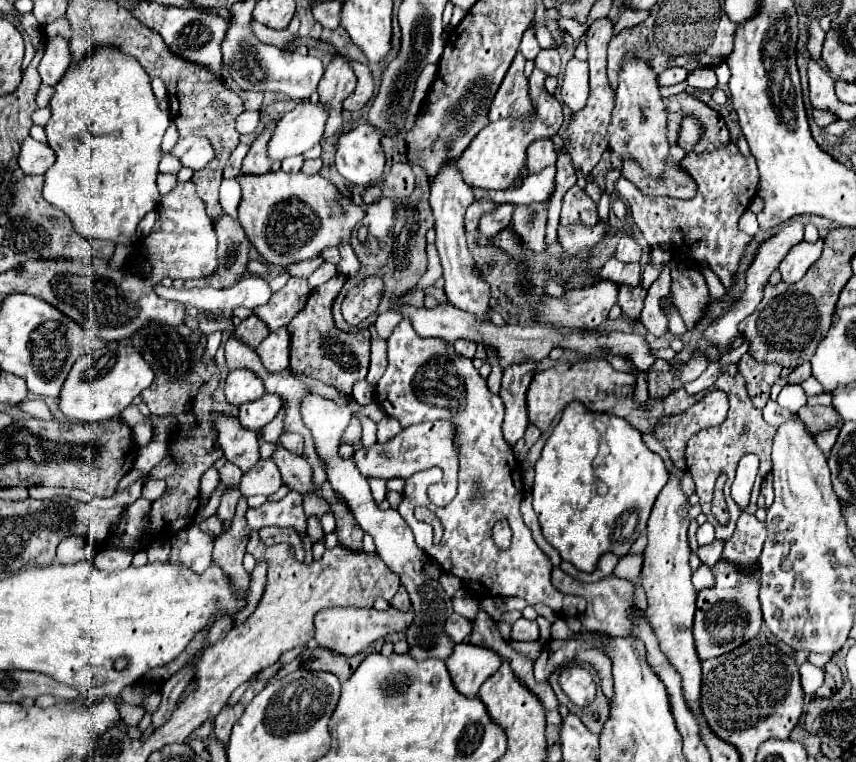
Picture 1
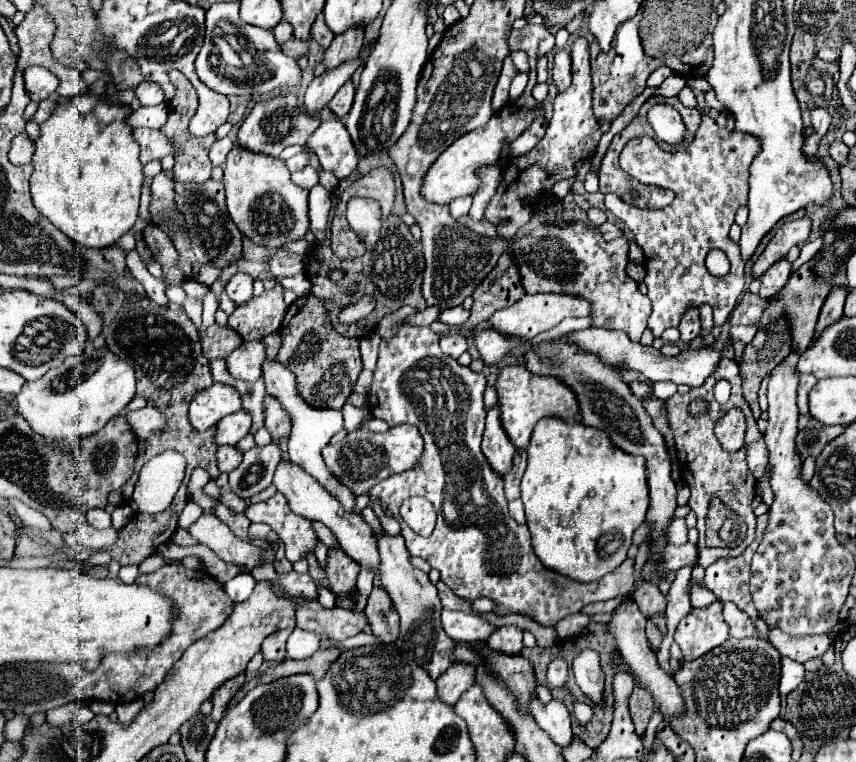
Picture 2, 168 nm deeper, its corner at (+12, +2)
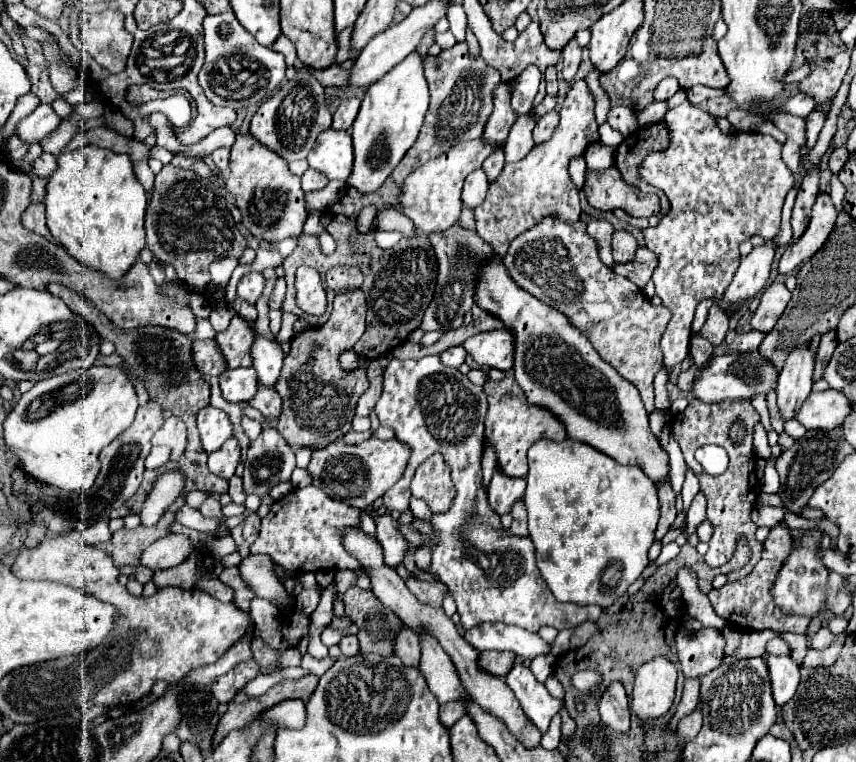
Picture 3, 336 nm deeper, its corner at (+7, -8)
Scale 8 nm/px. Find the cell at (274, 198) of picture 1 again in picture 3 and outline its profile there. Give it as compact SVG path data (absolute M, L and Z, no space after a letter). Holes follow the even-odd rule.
M237 134L237 140L231 146L225 186L235 196L237 208L243 216L241 224L249 230L251 236L269 244L279 244L285 238L299 238L303 234L307 208L299 176L291 174L283 158L255 142L249 134Z

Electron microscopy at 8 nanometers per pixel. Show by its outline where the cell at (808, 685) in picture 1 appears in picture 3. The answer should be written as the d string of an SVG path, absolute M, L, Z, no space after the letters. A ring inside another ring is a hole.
M767 656L773 698L779 706L789 702L799 686L799 666L789 656Z

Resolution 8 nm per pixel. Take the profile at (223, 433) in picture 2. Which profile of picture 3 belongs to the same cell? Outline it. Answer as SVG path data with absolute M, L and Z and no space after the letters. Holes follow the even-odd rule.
M231 436L219 450L209 454L209 470L221 478L231 478L235 474L239 460L241 460L241 446L237 438Z

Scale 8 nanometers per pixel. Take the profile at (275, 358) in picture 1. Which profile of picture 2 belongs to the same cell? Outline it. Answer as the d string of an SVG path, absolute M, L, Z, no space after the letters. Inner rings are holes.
M254 340L252 344L240 344L228 358L226 368L232 378L256 382L260 378L260 364L264 362L264 344L262 340Z

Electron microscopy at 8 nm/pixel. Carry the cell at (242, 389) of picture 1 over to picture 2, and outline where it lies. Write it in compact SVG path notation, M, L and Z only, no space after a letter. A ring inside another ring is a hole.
M212 384L210 388L196 392L190 402L190 424L204 432L216 426L224 416L242 410L240 396L232 392L232 388L224 388L224 384Z

